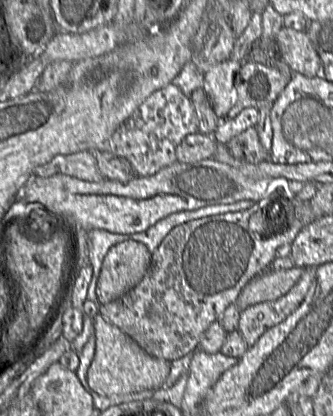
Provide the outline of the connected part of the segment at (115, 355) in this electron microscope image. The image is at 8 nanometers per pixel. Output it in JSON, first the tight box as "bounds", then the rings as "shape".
{"bounds":[87,313,170,396],"shape":[[[99,313],[93,318],[95,354],[87,370],[89,387],[100,396],[112,396],[160,388],[169,372],[170,362],[146,353],[134,340],[117,326],[106,321]]]}

